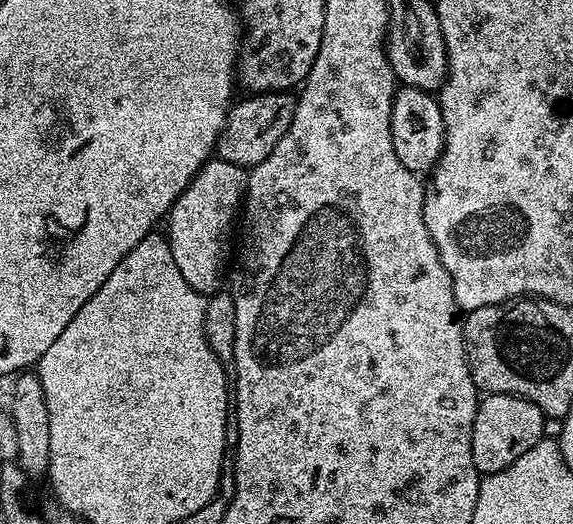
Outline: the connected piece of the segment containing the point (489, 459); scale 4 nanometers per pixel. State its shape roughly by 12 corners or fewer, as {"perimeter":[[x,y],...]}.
{"perimeter":[[518,395],[477,404],[471,457],[482,476],[507,469],[546,434]]}

